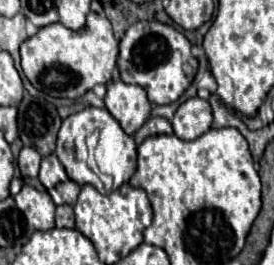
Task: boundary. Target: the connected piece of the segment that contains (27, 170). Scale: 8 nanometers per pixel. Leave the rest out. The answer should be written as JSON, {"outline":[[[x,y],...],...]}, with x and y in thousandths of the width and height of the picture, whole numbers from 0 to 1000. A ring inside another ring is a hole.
{"outline":[[[84,555],[62,592],[62,623],[69,623],[84,668],[135,668],[142,623],[150,623],[150,585],[120,555]]]}

